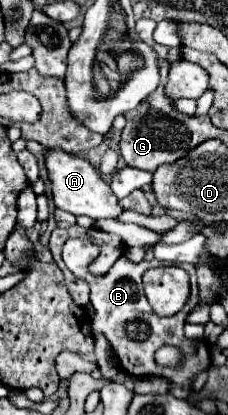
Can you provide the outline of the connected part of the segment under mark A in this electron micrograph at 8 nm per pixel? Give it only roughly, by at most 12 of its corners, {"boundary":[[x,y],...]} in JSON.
{"boundary":[[48,150],[56,208],[92,220],[122,212],[88,160]]}

